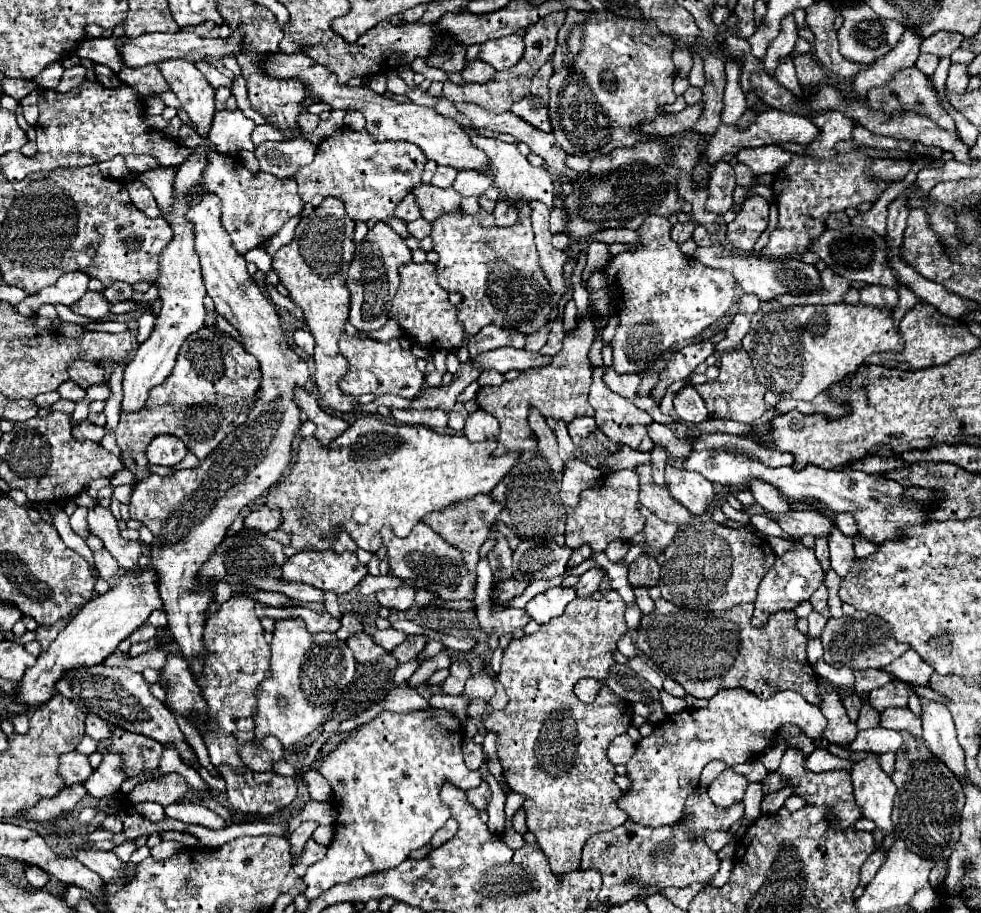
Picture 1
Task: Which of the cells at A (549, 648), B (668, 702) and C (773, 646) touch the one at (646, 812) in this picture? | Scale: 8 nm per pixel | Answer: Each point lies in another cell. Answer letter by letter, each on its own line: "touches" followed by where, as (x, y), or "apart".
A: touches (620, 807)
B: touches (676, 713)
C: touches (769, 697)

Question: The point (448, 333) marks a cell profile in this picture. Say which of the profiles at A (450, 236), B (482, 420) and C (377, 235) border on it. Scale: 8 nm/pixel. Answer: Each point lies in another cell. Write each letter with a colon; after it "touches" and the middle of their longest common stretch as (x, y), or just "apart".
A: touches (438, 283)
B: apart
C: touches (398, 286)

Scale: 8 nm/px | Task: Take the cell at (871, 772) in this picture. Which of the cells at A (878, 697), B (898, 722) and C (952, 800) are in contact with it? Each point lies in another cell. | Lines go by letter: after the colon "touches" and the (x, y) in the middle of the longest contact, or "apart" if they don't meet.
A: apart
B: apart
C: touches (893, 802)

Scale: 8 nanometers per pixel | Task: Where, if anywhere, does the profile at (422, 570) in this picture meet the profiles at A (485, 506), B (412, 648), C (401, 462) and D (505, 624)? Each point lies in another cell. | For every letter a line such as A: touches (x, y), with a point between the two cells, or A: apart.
A: touches (449, 543)
B: apart
C: touches (396, 534)
D: touches (475, 585)

